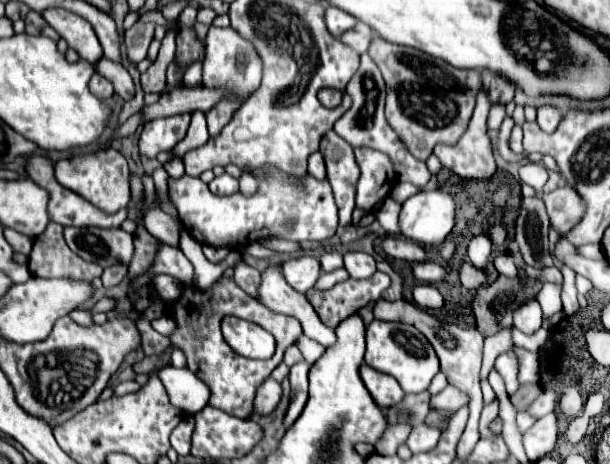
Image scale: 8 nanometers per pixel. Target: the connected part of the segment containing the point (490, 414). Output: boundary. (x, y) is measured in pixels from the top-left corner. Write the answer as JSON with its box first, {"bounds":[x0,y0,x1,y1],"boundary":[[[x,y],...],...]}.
{"bounds":[479,398,499,437],"boundary":[[[495,398],[489,405],[485,405],[479,422],[479,433],[481,437],[490,437],[493,435],[490,431],[491,422],[498,416],[499,413],[499,401]]]}

